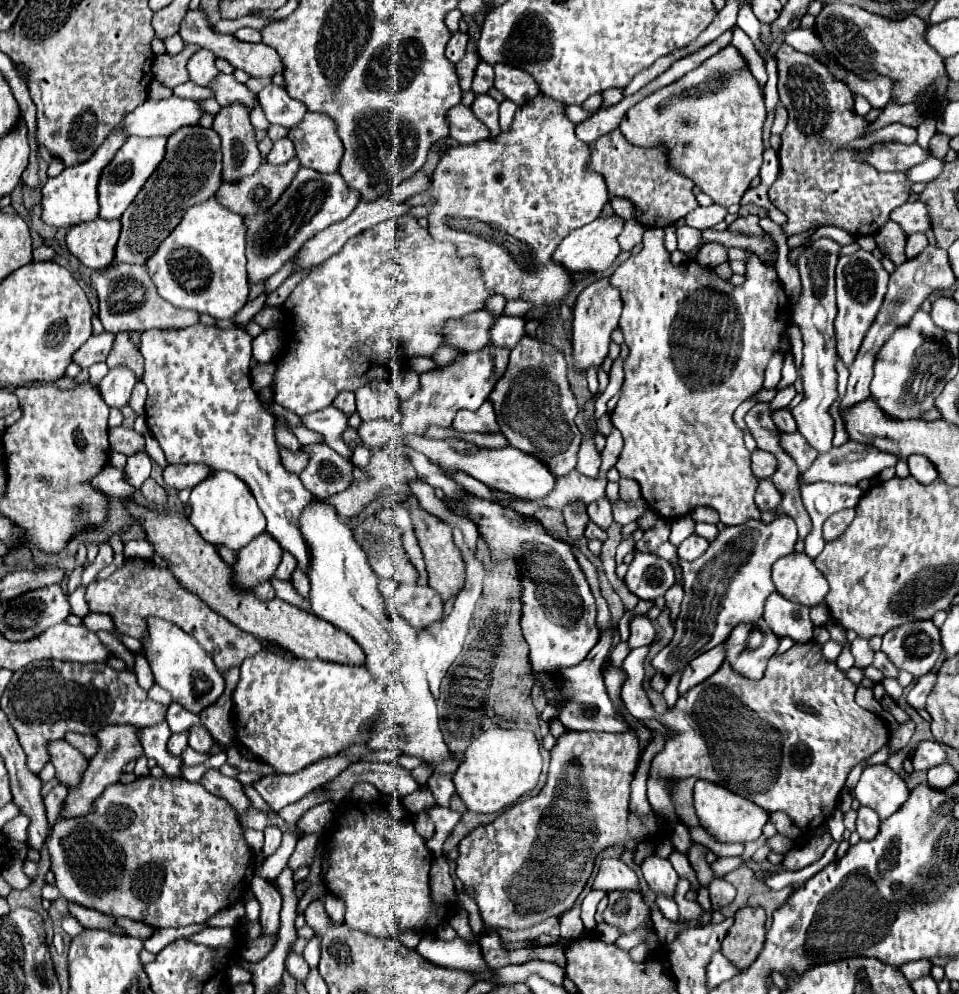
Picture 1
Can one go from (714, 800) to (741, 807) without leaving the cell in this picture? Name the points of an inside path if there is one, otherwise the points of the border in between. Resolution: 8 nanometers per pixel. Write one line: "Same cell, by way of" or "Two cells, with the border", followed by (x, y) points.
Same cell, by way of (744, 805)

